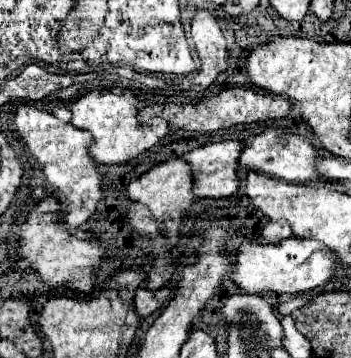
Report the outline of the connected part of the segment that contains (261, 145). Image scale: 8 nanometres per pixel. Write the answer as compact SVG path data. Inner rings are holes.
M266 131L262 135L256 137L248 137L244 141L246 149L242 151L240 157L240 167L252 169L252 171L260 171L266 173L270 177L280 177L292 183L304 183L304 181L314 181L318 179L318 171L316 171L316 159L322 157L322 153L312 145L310 139L294 135L294 133L284 133L284 131Z

